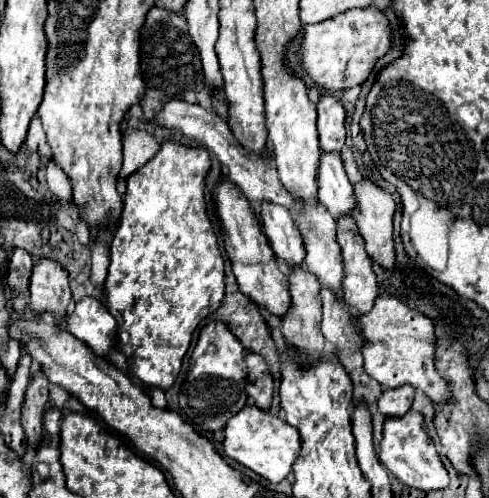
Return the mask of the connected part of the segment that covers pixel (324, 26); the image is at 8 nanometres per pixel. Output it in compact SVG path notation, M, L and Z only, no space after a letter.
M373 6L351 8L329 20L307 24L299 46L303 68L319 90L335 92L353 88L369 76L373 62L383 56L391 46L391 32L387 18Z

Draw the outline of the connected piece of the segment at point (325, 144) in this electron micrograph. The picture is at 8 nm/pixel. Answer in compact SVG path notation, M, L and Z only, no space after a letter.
M321 96L317 104L319 142L325 152L341 152L345 144L345 108L335 96Z

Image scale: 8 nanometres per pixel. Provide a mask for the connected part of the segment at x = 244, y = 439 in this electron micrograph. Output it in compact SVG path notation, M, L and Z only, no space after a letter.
M255 404L243 406L225 424L225 454L271 482L281 482L285 476L291 474L291 464L297 458L299 444L301 440L297 428L285 424L285 420L281 420L279 416L257 408Z

